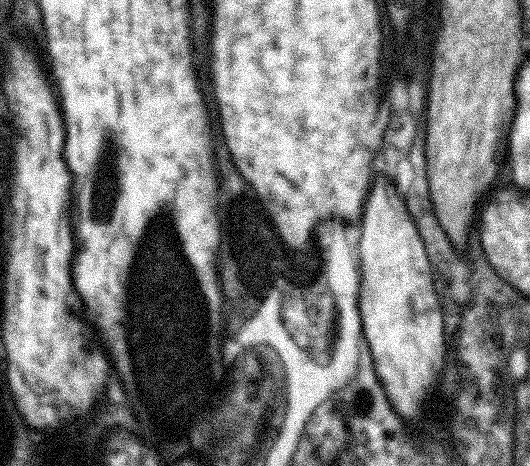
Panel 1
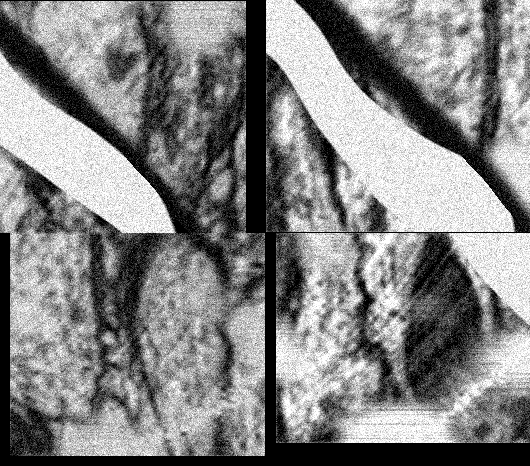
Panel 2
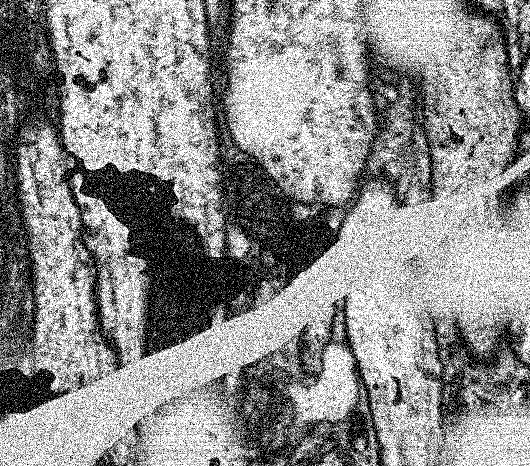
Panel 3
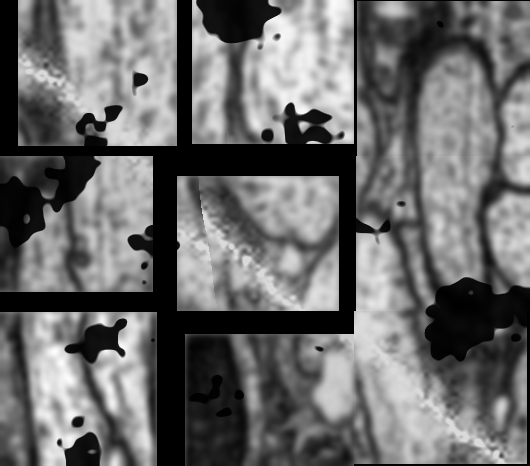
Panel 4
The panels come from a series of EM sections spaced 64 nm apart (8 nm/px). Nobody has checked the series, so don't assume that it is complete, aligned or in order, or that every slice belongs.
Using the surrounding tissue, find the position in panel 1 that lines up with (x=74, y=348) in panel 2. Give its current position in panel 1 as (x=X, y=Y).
(x=342, y=148)

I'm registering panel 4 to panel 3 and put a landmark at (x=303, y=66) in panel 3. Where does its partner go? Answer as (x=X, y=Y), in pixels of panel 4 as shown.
(x=312, y=36)

